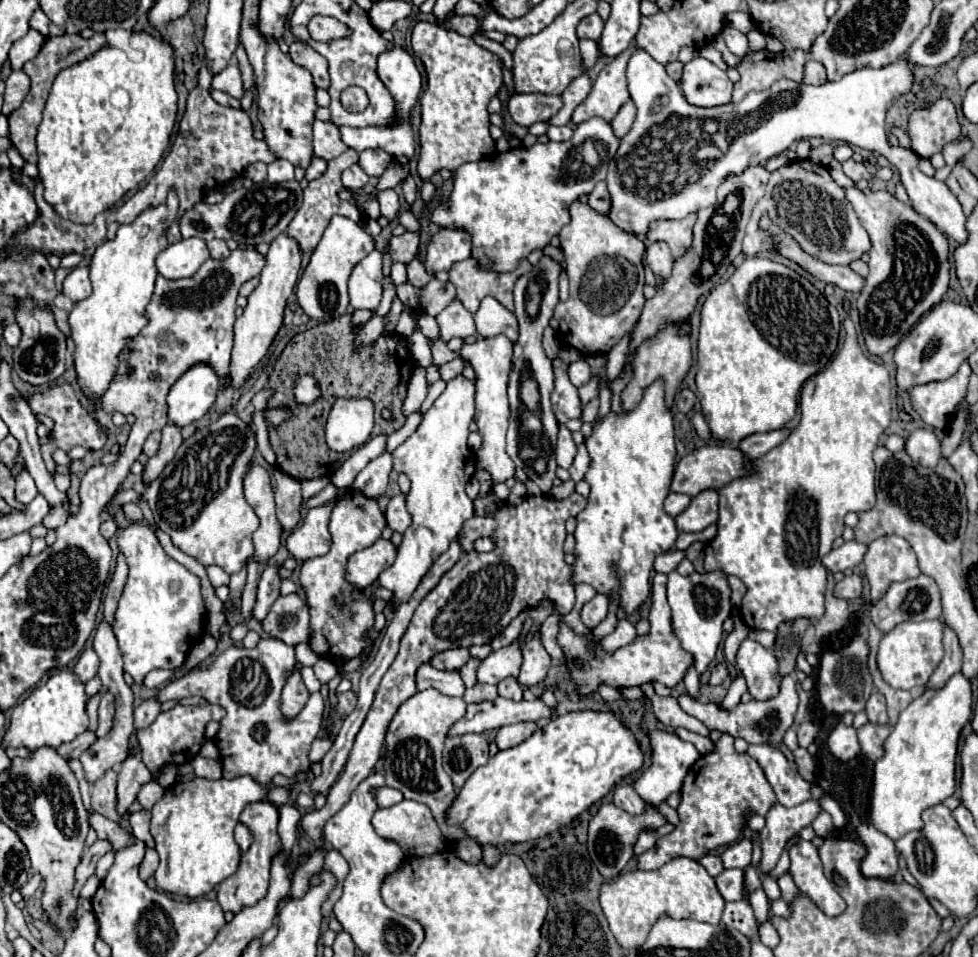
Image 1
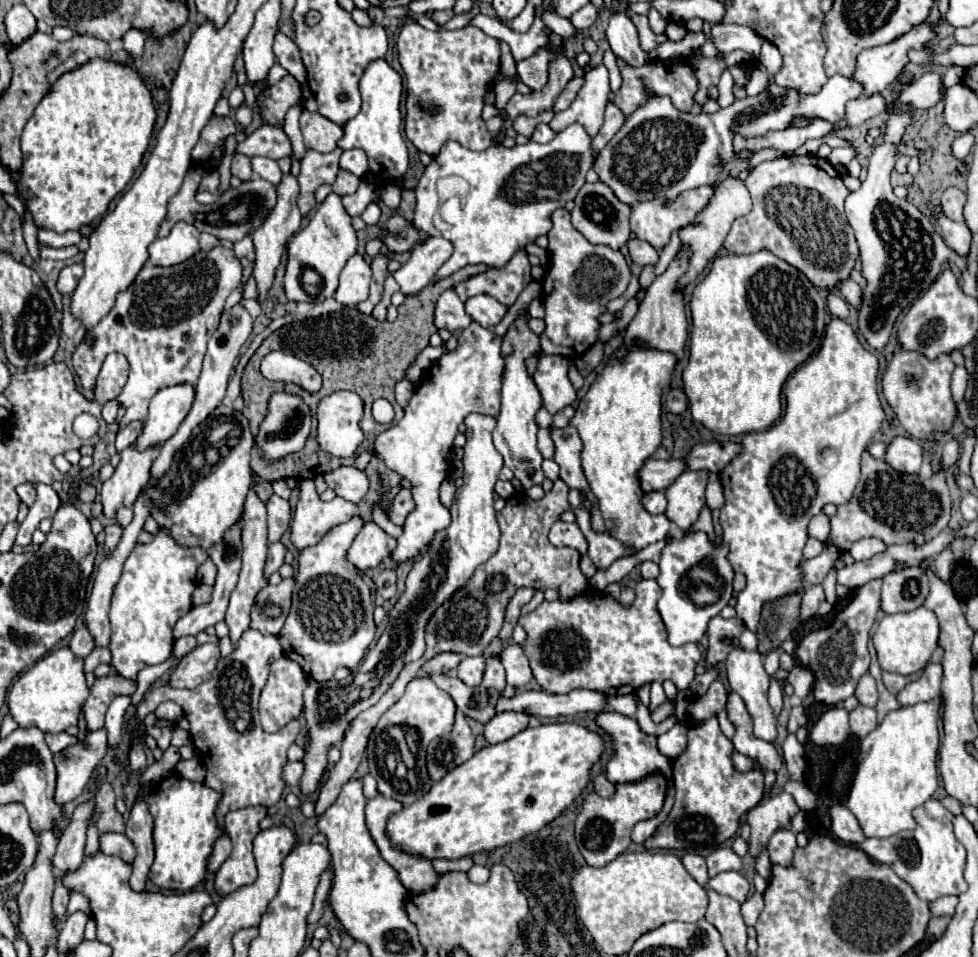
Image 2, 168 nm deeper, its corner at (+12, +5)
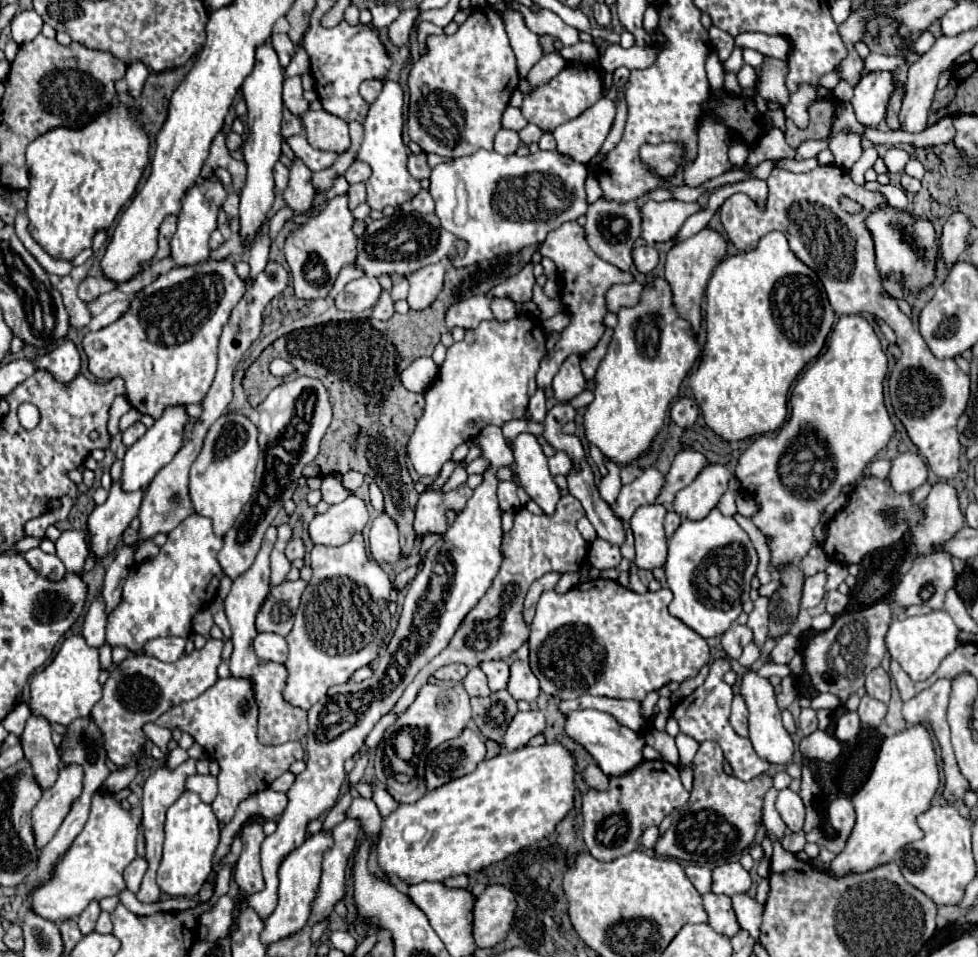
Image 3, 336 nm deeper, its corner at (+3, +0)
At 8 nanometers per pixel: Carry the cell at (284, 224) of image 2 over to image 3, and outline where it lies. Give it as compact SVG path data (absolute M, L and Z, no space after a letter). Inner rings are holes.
M295 157L293 165L291 165L289 185L287 185L285 193L283 193L287 205L295 213L305 213L305 209L309 209L309 205L313 203L315 187L311 183L311 175L313 175L313 171L301 159Z

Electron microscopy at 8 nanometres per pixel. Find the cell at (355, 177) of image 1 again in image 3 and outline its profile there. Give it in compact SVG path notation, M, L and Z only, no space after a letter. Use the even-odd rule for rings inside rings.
M363 183L351 185L347 191L347 197L349 197L349 209L353 211L359 203L365 203L365 185Z

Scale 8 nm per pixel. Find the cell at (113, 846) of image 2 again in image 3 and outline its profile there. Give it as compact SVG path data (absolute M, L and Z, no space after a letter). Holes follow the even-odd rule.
M137 857L125 871L123 871L123 879L125 879L125 885L131 893L137 893L139 891L139 885L141 885L141 879L147 871L147 861L143 857Z

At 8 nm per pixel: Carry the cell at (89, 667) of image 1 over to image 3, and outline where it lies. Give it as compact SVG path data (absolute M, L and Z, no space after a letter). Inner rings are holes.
M97 595L93 599L93 603L89 605L89 611L87 611L85 623L83 623L83 637L89 645L101 647L105 643L105 623L107 623L105 599L103 599L103 595Z

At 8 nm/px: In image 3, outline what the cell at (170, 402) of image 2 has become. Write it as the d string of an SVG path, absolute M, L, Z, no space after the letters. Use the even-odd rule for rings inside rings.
M183 405L169 407L165 413L155 421L153 427L147 429L147 433L137 439L123 457L123 471L121 471L121 489L123 491L139 491L145 489L153 477L175 457L175 453L183 445L183 427L189 421L189 415L185 413Z

